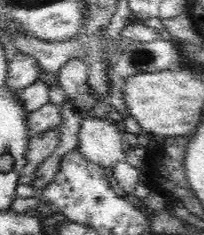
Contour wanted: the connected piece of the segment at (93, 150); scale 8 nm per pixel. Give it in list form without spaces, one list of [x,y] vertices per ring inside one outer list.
[[[85,117],[78,137],[77,149],[91,163],[108,169],[124,161],[127,141],[117,123],[101,117]]]

